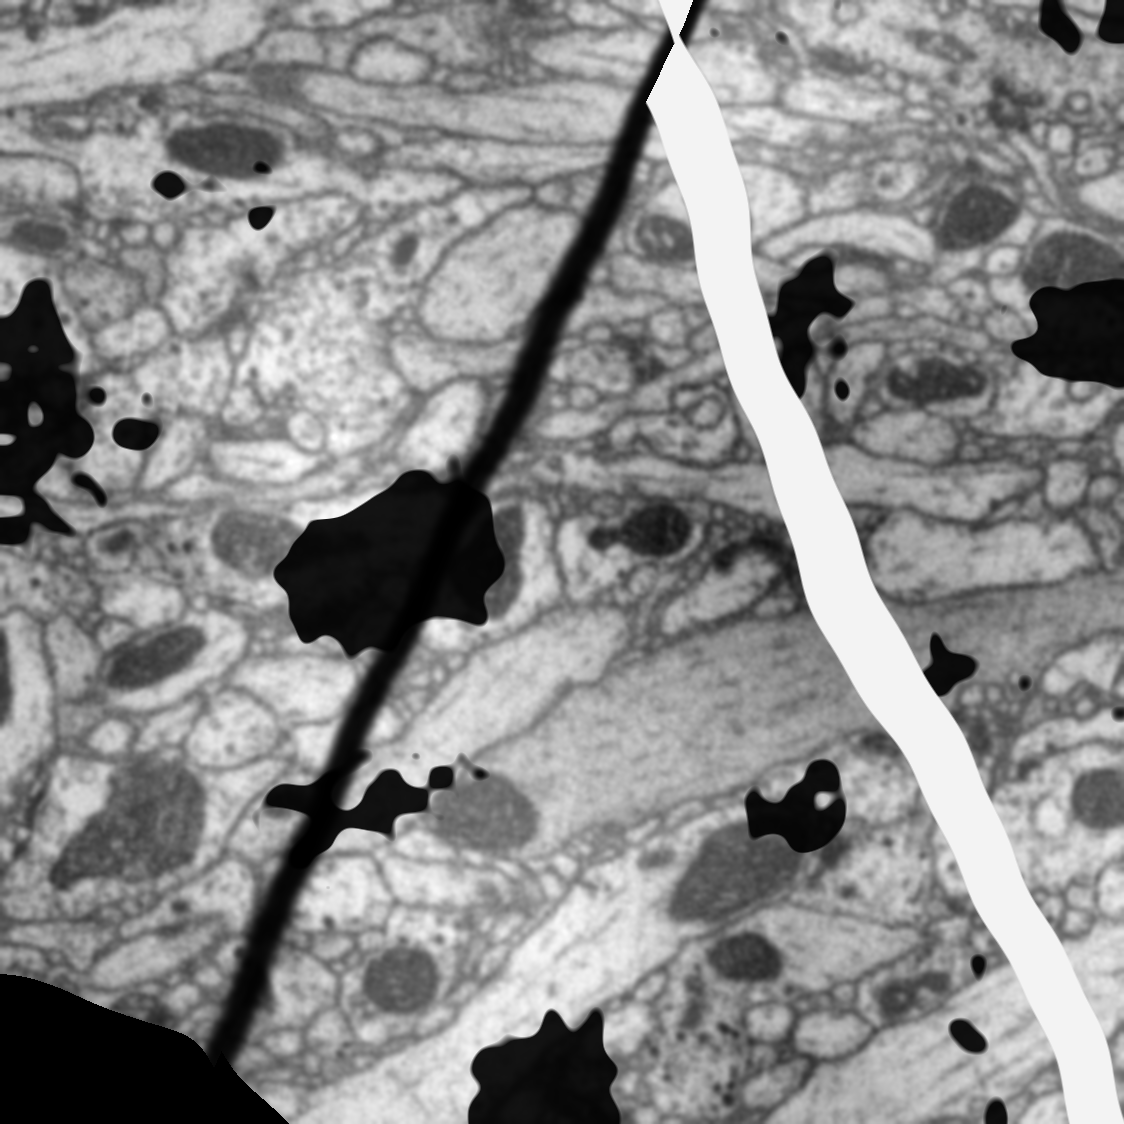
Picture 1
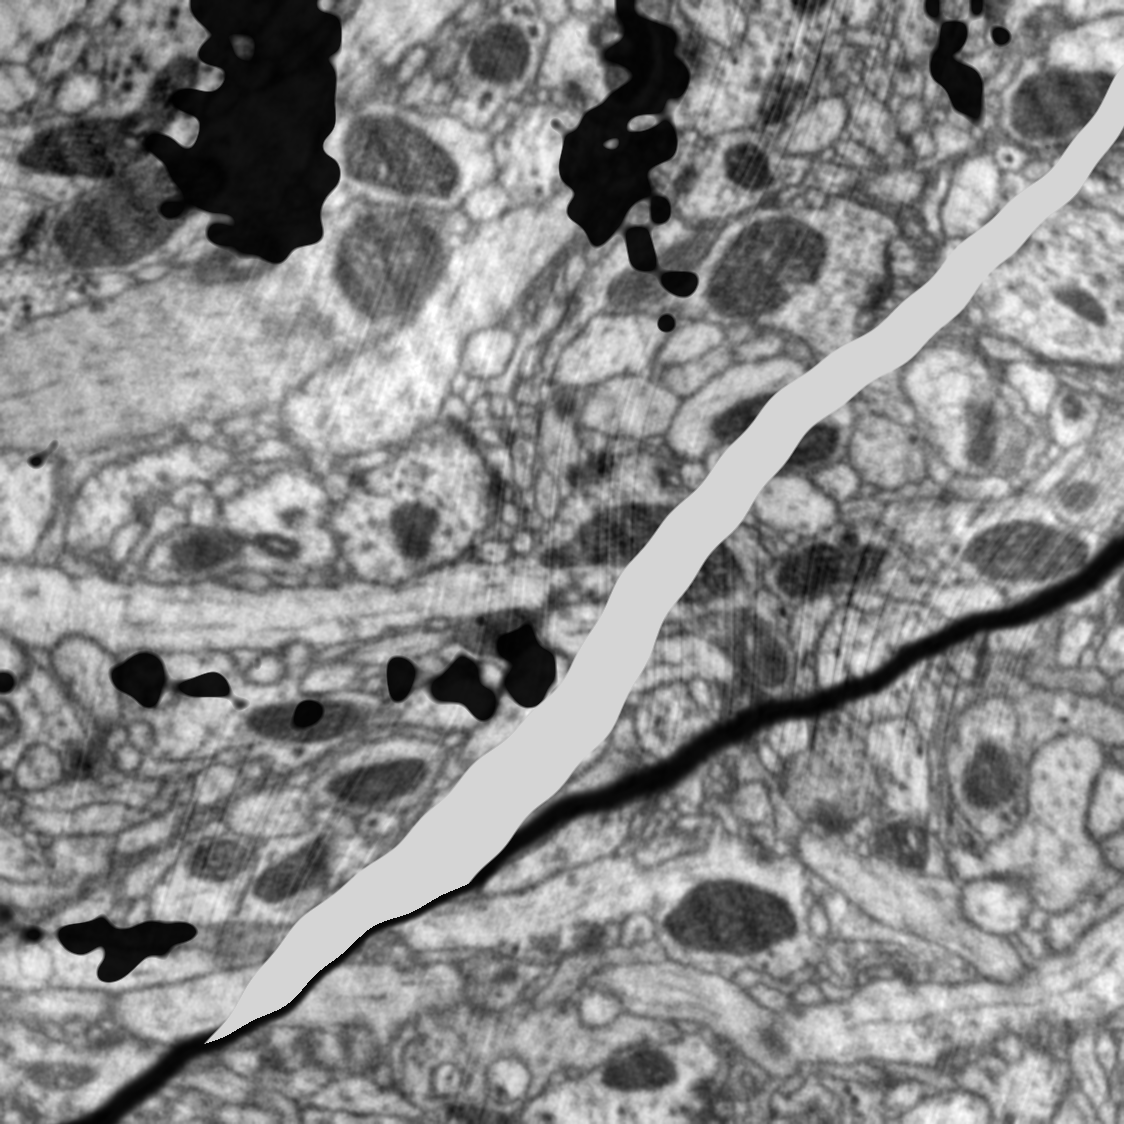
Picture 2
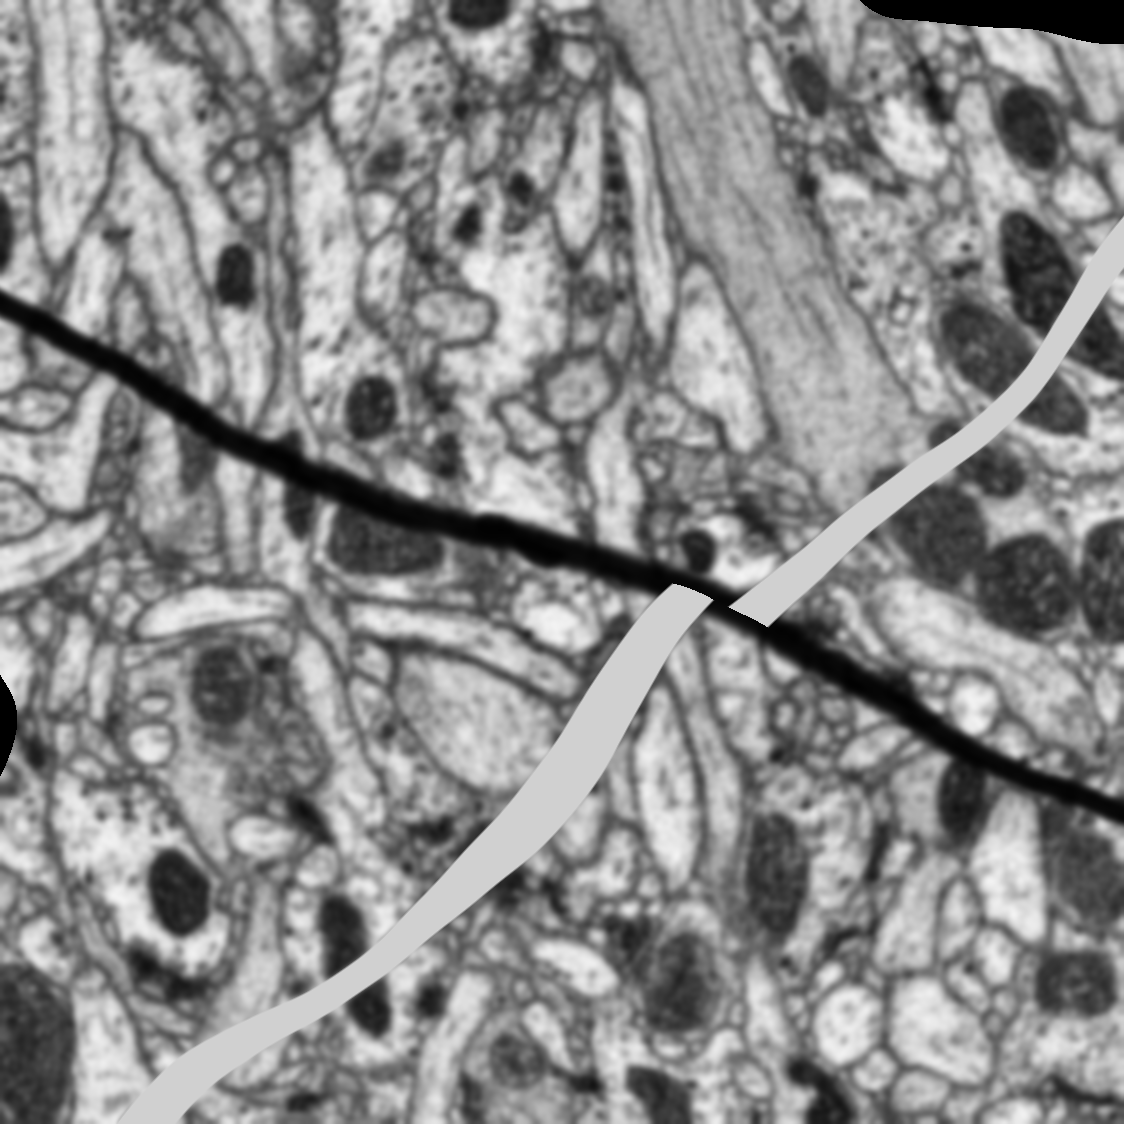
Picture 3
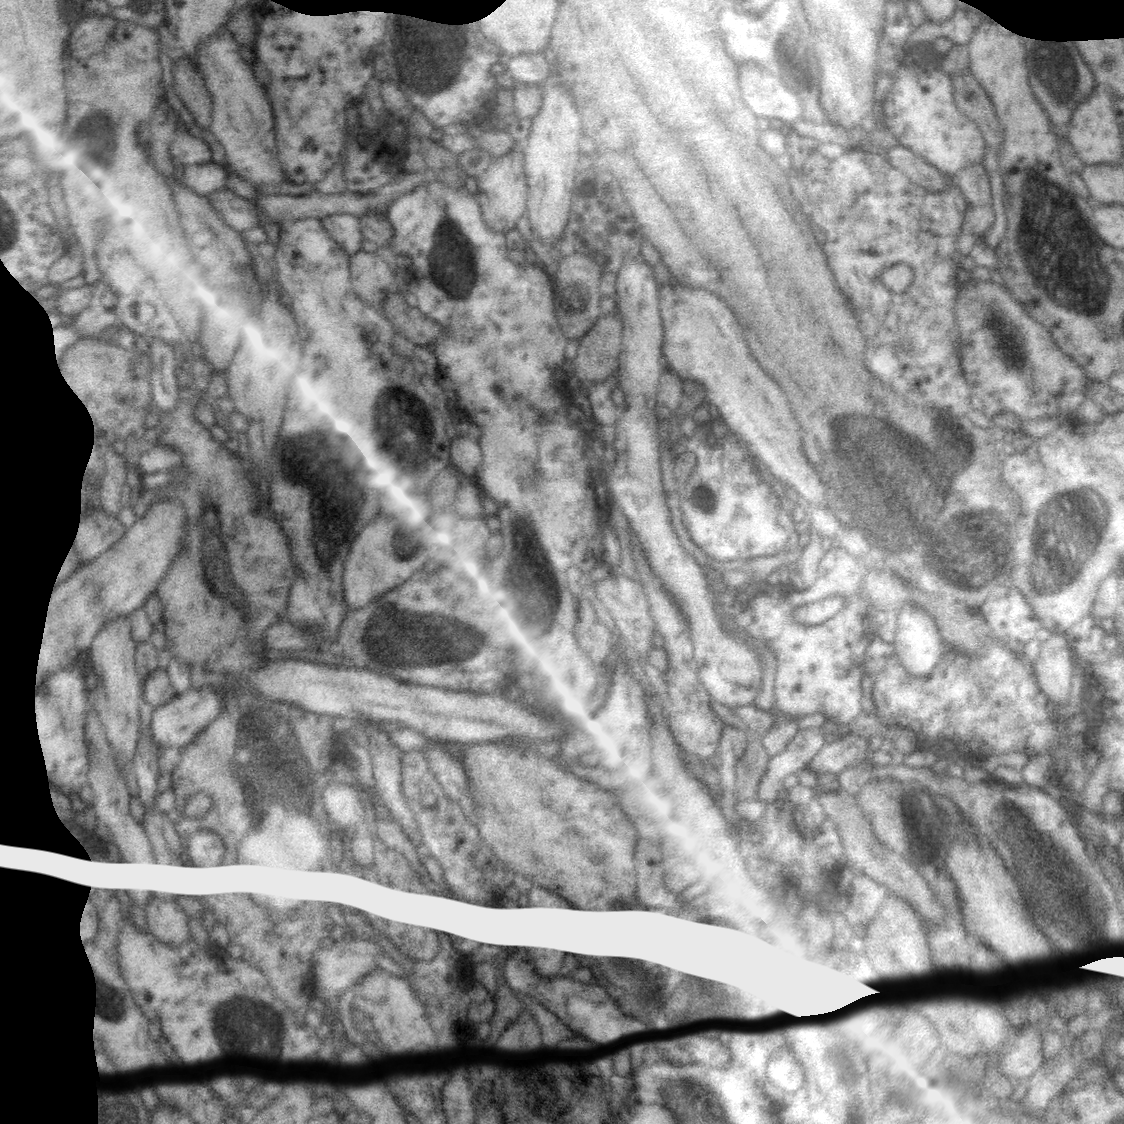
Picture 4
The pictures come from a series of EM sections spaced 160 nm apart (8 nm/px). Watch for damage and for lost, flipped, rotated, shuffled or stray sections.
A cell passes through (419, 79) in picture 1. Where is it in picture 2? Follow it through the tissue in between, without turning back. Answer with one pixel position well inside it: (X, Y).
(595, 1008)

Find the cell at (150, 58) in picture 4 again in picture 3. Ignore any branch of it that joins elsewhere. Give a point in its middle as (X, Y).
(156, 248)

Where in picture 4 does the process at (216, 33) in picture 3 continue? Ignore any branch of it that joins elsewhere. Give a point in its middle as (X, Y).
(189, 86)

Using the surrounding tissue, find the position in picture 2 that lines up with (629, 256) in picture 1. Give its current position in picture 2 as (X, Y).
(245, 837)

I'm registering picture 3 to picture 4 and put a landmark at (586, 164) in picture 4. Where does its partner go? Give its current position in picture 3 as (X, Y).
(617, 131)

